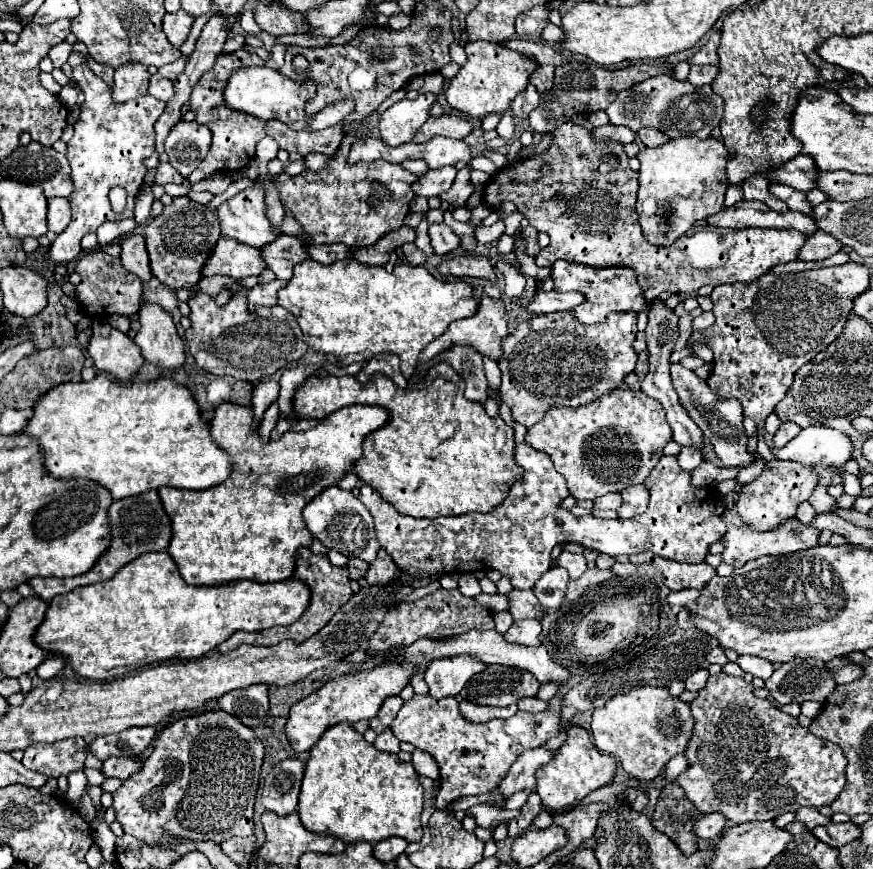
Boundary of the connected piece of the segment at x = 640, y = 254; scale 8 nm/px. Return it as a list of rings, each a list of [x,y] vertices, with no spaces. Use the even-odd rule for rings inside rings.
[[[563,123],[553,133],[553,145],[547,153],[533,159],[519,159],[493,175],[485,187],[485,203],[495,209],[505,199],[515,199],[523,217],[539,231],[547,231],[551,243],[537,255],[537,265],[547,267],[557,259],[611,267],[623,265],[637,273],[639,285],[647,301],[653,301],[659,293],[691,293],[703,285],[723,283],[749,283],[765,275],[775,265],[799,261],[799,251],[805,243],[805,235],[799,231],[777,229],[743,229],[727,231],[717,227],[695,225],[689,235],[677,239],[671,247],[651,245],[637,221],[635,201],[639,189],[639,175],[629,167],[629,157],[621,143],[603,141],[595,143],[587,127],[575,123]],[[605,155],[619,159],[617,167],[609,173],[599,173],[599,163]],[[551,165],[551,173],[543,175],[541,169]]]

